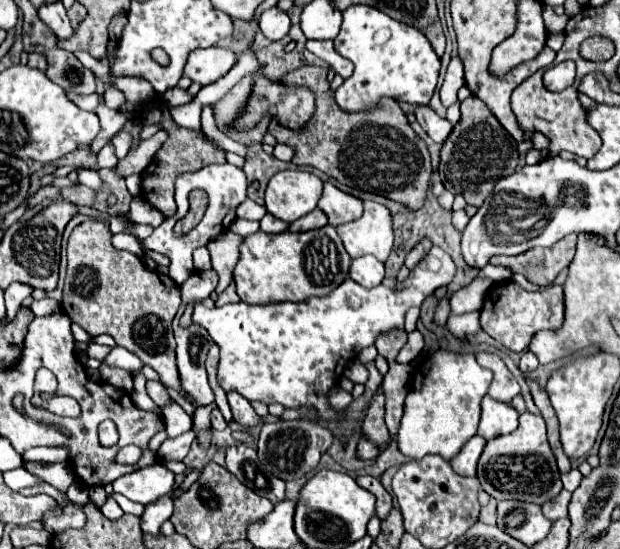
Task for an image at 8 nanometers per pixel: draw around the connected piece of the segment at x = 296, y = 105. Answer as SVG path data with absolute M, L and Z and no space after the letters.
M254 76L254 92L236 128L252 128L264 114L278 118L288 128L302 128L314 112L314 94L306 88L284 86L280 82Z

